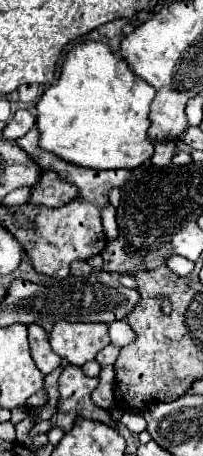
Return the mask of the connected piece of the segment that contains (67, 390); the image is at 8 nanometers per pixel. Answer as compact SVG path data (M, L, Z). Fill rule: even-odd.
M68 364L58 380L58 394L60 394L60 404L56 414L50 418L52 428L62 428L64 432L70 432L74 426L74 420L78 416L90 418L104 422L112 428L118 428L118 424L112 420L110 412L96 406L92 402L92 392L98 386L98 378L88 378L82 368Z

